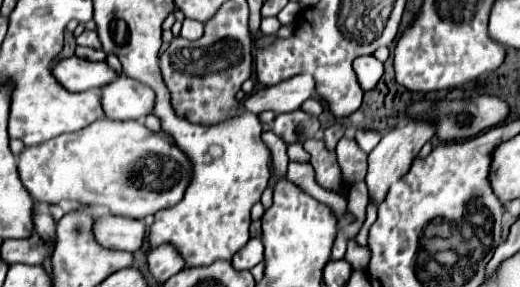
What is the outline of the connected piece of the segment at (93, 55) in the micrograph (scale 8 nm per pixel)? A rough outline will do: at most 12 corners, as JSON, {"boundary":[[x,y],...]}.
{"boundary":[[77,47],[75,55],[87,61],[105,61],[105,51]]}

